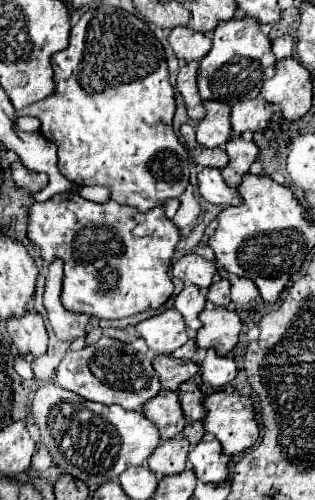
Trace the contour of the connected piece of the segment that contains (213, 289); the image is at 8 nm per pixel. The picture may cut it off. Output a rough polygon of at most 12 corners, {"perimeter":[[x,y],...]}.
{"perimeter":[[217,279],[207,289],[211,305],[227,307],[231,301],[231,283]]}

